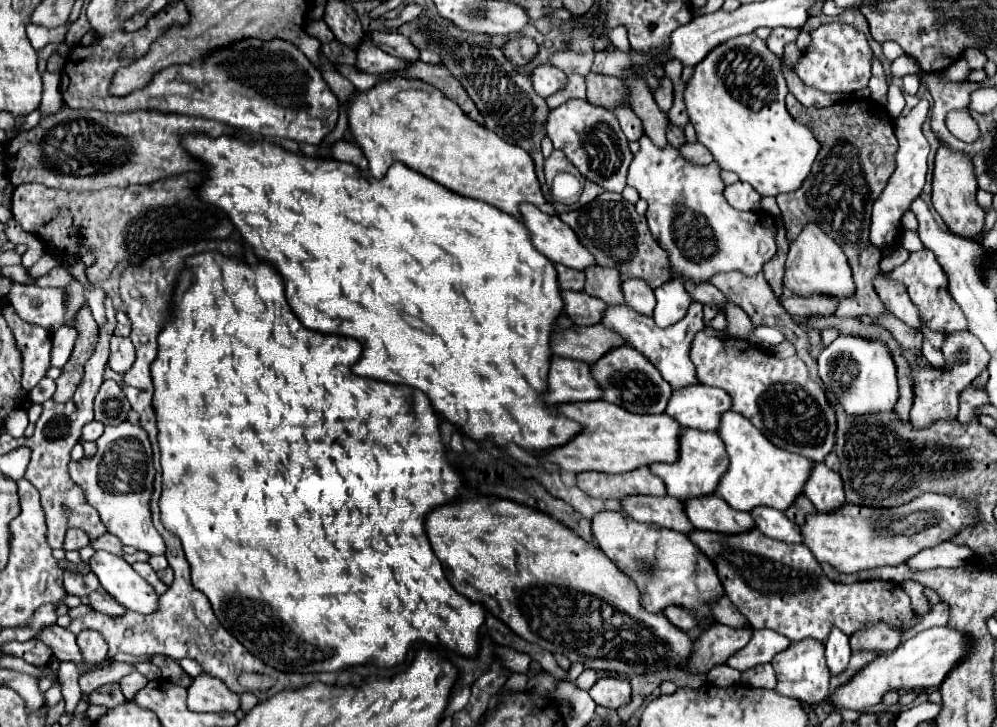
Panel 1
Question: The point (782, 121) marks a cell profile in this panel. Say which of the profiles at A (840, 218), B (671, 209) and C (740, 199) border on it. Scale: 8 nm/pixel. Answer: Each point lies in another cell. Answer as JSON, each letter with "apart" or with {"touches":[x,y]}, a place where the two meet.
{"A":{"touches":[813,136]},"B":{"touches":[718,164]},"C":{"touches":[751,186]}}

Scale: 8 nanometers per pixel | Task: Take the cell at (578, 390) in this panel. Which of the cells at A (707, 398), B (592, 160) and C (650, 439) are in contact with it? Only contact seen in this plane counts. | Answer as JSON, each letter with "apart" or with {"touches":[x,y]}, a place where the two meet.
{"A":"apart","B":"apart","C":{"touches":[578,401]}}

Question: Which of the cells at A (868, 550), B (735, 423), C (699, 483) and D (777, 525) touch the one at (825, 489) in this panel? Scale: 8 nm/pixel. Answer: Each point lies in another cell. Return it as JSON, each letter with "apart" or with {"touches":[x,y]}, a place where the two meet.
{"A":{"touches":[830,510]},"B":{"touches":[807,478]},"C":"apart","D":"apart"}

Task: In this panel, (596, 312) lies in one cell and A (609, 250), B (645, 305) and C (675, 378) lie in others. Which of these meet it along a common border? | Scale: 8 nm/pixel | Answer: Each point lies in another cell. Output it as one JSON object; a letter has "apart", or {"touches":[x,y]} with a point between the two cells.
{"A":"apart","B":"apart","C":{"touches":[602,314]}}

